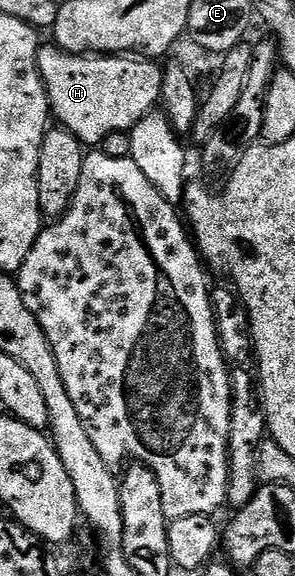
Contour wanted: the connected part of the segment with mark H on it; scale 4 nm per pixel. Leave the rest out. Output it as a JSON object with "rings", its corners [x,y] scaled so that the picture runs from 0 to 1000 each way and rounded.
{"rings":[[[153,75],[129,87],[129,122],[163,158],[163,184],[186,214],[251,231],[288,253],[339,253],[373,233],[444,229],[447,220],[498,194],[539,182],[553,116],[502,101],[451,101],[434,94],[261,94],[214,90],[186,75]]]}

